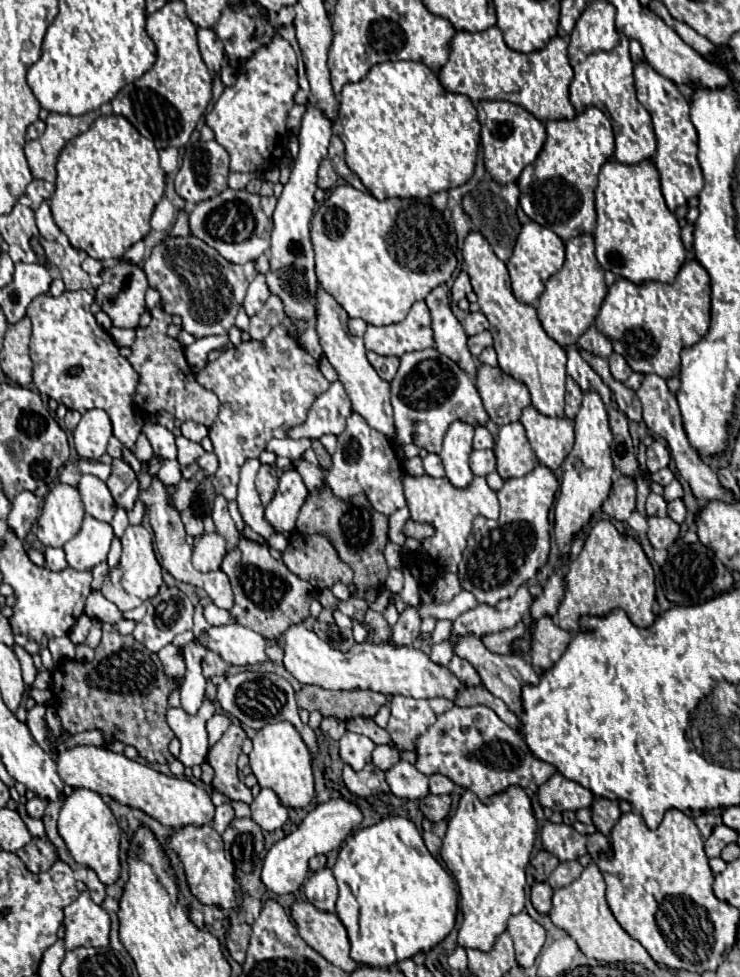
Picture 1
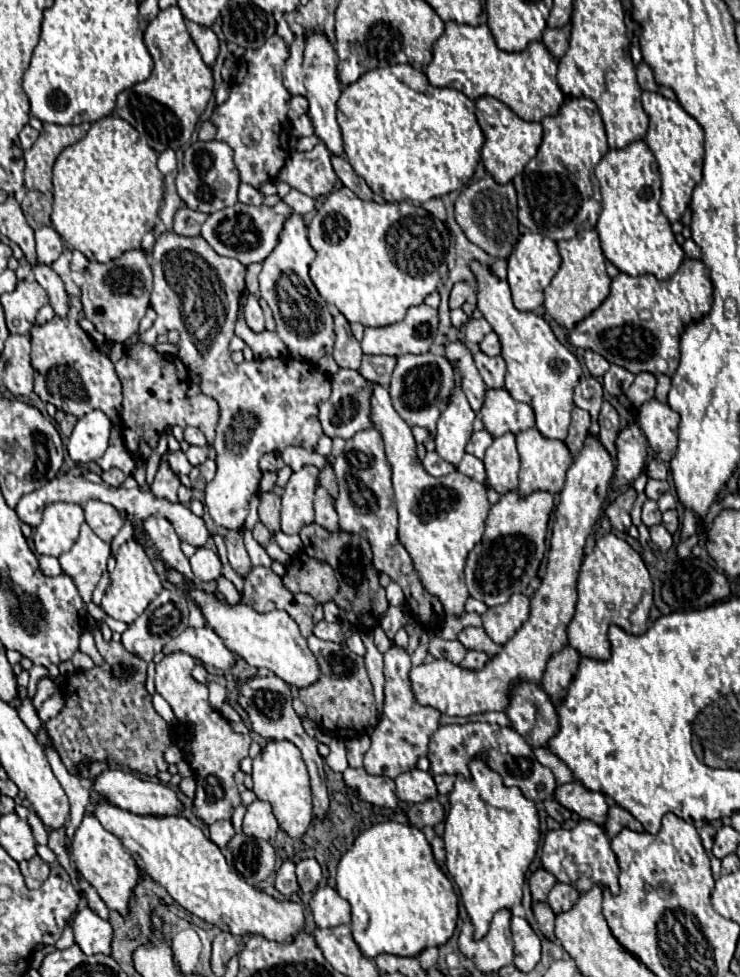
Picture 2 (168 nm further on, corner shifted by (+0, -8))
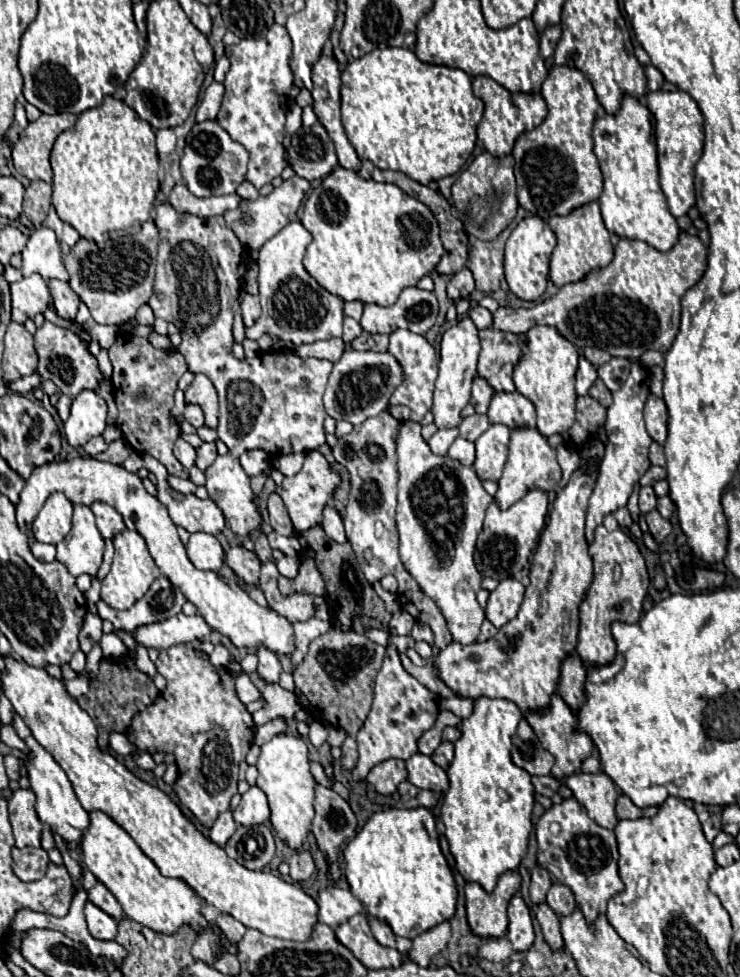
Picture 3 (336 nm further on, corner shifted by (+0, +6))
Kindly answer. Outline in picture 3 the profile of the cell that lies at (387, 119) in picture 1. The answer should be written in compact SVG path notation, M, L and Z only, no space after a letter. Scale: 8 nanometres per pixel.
M383 48L383 50L373 50L369 54L365 54L363 58L357 58L357 60L351 60L345 70L343 70L343 76L341 76L343 84L341 84L341 112L343 112L343 128L347 132L347 138L349 142L353 144L357 156L361 160L371 160L377 168L381 170L399 170L403 174L407 174L409 178L413 178L415 182L419 184L429 184L433 180L441 180L445 176L451 176L451 174L457 174L461 170L461 166L469 160L473 148L475 148L475 140L477 140L477 124L481 122L483 118L483 102L473 94L473 88L471 88L471 78L463 72L463 70L457 70L457 68L449 68L449 66L433 66L433 64L425 64L421 62L413 50L409 48Z

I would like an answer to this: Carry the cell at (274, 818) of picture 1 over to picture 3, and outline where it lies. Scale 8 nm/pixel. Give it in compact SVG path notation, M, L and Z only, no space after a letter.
M251 786L243 796L241 796L241 804L237 806L237 810L233 812L235 822L243 824L243 826L255 826L255 824L265 824L269 820L271 812L269 812L269 804L267 804L267 796L261 788Z

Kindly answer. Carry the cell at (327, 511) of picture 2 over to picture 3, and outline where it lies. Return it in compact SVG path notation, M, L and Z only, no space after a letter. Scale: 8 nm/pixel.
M325 506L325 512L323 512L323 522L321 522L323 530L327 532L329 538L333 538L335 542L345 542L345 530L343 530L343 520L337 512L337 508L333 506Z

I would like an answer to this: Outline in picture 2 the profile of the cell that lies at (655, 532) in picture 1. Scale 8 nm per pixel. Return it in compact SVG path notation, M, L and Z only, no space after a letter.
M661 524L659 526L651 526L649 532L651 532L651 540L653 540L653 544L657 546L659 552L667 552L673 546L673 538L665 530L665 526L661 526Z

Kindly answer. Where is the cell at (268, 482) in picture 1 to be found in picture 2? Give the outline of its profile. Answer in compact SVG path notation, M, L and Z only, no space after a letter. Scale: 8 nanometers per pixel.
M265 492L259 498L259 520L269 528L271 534L277 534L281 528L279 512L281 512L281 498L273 492Z

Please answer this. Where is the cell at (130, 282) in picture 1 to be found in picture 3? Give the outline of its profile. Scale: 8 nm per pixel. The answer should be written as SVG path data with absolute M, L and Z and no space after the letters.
M145 222L141 232L119 238L117 242L107 246L107 250L101 250L95 242L81 238L71 248L71 254L63 258L63 264L71 276L69 286L87 304L97 324L121 326L137 314L137 308L141 304L147 304L153 294L157 244L159 234L155 224Z

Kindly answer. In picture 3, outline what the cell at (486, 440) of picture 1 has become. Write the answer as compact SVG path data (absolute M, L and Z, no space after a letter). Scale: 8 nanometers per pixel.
M473 414L473 416L467 416L467 418L459 424L459 436L465 438L465 440L469 440L469 442L475 442L487 428L489 428L487 416L483 416L483 414Z

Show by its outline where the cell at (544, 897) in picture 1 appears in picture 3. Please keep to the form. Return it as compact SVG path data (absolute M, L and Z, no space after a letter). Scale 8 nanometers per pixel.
M541 902L537 906L533 906L535 918L543 930L545 942L553 948L553 950L561 950L563 948L563 938L559 932L559 916L549 908L547 902Z

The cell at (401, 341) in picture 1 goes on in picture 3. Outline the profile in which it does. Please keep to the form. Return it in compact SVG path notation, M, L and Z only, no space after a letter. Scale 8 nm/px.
M405 288L393 306L381 308L365 304L361 328L369 334L393 334L395 328L407 328L415 334L425 334L437 320L439 304L433 292L421 288Z

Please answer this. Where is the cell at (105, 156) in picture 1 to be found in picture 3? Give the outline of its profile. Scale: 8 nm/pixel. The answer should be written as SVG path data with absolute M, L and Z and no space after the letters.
M107 96L101 106L85 110L77 124L55 140L51 150L53 166L53 206L57 216L71 224L81 238L93 240L97 244L115 240L127 234L137 234L141 224L151 218L151 208L159 190L159 160L155 148L153 128L133 112L121 100Z

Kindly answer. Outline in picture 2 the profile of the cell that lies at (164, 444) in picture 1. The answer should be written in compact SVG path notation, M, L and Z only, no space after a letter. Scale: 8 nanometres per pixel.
M169 450L169 454L167 454L167 462L169 462L169 466L171 466L177 474L189 474L191 468L193 468L183 452L171 452L171 450Z

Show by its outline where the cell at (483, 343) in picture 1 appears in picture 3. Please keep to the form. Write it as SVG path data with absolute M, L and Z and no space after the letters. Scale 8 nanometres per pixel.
M681 232L679 242L669 252L659 252L653 246L639 240L621 238L619 244L615 246L615 258L611 260L609 266L605 266L603 270L591 272L585 280L559 288L557 296L529 310L499 308L493 314L493 328L521 334L535 324L547 324L547 326L555 326L577 348L595 346L609 352L611 356L621 356L629 360L637 360L647 350L657 350L661 354L667 354L679 332L681 298L689 288L693 288L701 280L701 276L705 274L705 268L707 268L707 248L697 236L689 236L687 232Z

